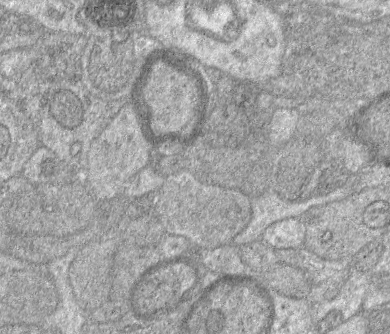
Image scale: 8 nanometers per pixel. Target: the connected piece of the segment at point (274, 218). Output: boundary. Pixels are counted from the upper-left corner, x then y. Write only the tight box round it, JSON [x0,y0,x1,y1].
[233,175,358,246]

